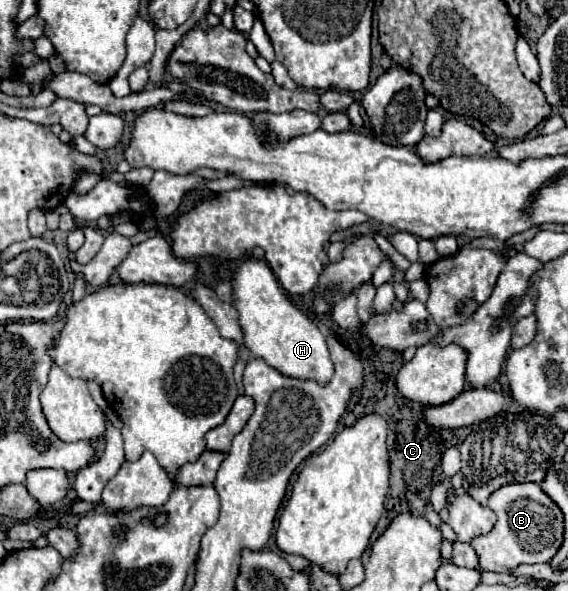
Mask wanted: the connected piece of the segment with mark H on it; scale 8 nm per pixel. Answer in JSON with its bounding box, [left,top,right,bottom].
[234,260,334,384]

